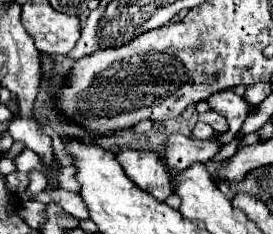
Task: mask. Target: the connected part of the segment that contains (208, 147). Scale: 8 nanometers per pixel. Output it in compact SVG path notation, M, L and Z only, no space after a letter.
M171 133L165 143L165 161L169 163L169 171L185 171L193 163L207 163L219 151L217 137L209 141L188 139L181 133Z

